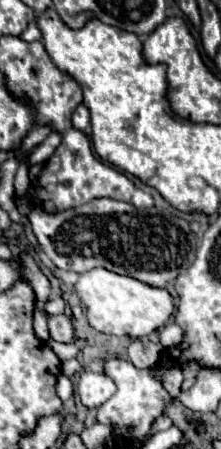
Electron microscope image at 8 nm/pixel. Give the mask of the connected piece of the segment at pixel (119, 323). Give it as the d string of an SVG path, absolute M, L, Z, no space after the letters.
M94 268L90 272L80 274L80 280L74 290L86 306L90 326L104 334L146 338L158 332L176 312L174 298L166 288L154 288L136 278L114 274L106 268Z

